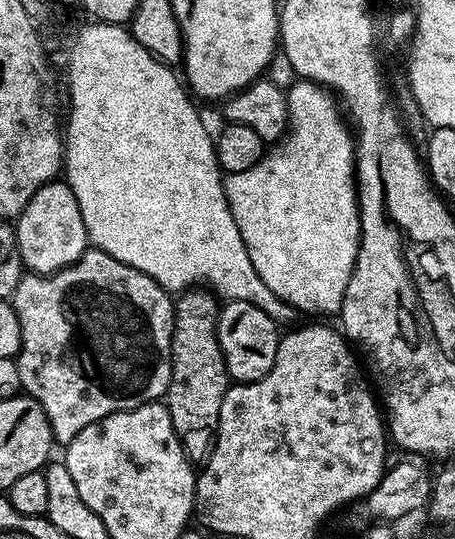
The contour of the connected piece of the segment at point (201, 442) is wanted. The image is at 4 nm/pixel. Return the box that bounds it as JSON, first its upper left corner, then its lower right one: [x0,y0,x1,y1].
[163,289,231,465]

